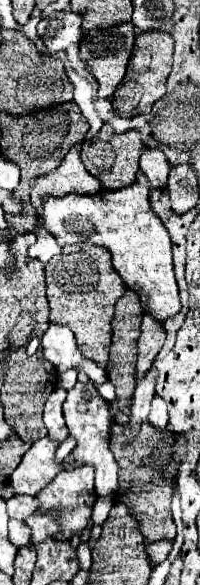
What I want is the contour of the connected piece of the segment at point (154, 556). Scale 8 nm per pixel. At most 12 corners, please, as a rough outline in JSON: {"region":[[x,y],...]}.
{"region":[[147,543],[145,553],[151,565],[167,559],[173,543]]}

